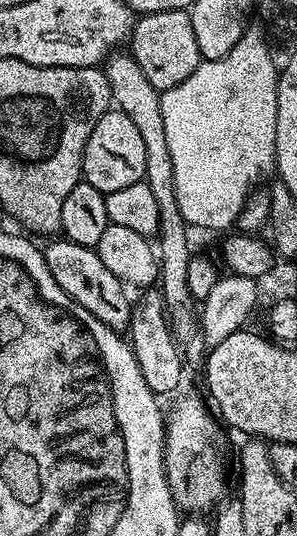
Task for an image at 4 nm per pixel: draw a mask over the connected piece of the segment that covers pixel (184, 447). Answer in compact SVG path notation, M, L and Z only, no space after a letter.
M184 397L171 411L169 409L166 417L166 478L179 510L186 513L213 510L227 492L224 465L216 451L218 421L207 402L203 401L198 397Z

